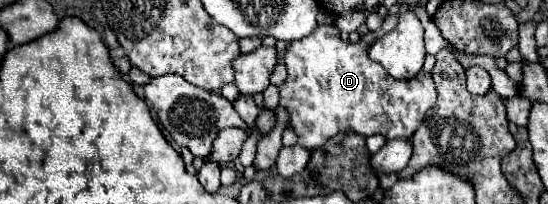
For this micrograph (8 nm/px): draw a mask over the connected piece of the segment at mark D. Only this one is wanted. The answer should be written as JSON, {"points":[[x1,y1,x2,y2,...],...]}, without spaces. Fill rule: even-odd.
{"points":[[381,25,375,33,367,33,361,43,353,45,339,39,337,27,315,27,307,37,289,43,285,55,289,75,279,91,281,105,291,115,291,127,301,147,311,151,349,129,365,137,379,133,385,139,409,139,417,131,421,119,437,99,435,83,427,71,421,71,409,81,397,81,367,57,367,43,385,35,385,31,391,31,391,27]]}

